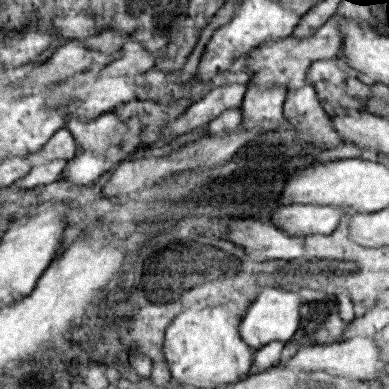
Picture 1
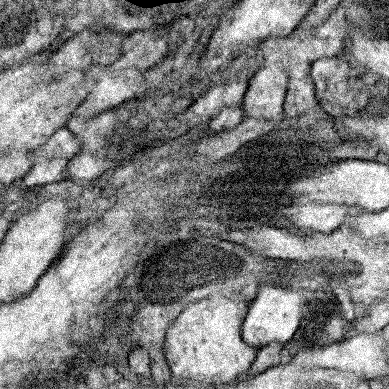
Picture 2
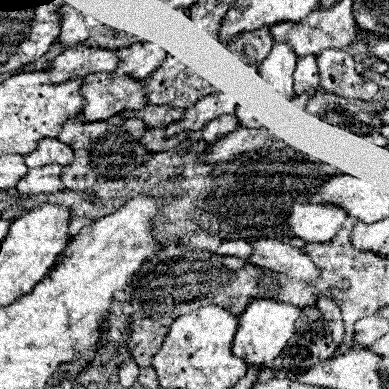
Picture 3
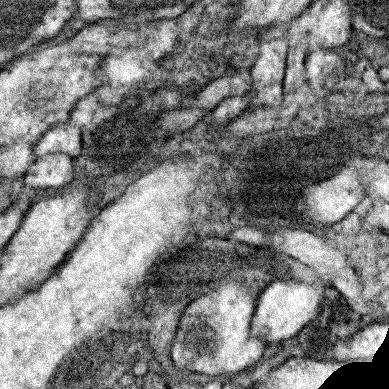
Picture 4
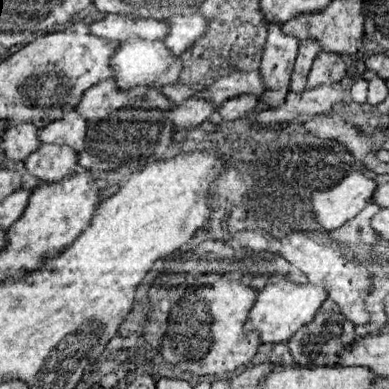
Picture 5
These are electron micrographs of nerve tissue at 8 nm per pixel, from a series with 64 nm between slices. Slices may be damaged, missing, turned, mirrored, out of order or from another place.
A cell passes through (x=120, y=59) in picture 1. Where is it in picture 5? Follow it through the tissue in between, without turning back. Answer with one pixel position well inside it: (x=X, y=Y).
(x=185, y=31)

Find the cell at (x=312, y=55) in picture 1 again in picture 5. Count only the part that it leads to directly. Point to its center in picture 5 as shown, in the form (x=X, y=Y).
(x=339, y=29)

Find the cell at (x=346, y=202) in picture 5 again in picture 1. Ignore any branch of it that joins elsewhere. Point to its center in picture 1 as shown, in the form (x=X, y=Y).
(x=298, y=221)

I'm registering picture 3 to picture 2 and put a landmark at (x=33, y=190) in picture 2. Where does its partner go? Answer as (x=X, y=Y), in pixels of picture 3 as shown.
(x=26, y=199)

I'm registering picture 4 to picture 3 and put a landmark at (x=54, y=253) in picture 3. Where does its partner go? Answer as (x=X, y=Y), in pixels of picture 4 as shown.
(x=61, y=249)

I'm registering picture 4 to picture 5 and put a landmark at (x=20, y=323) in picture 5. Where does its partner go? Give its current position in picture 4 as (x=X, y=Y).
(x=28, y=334)

